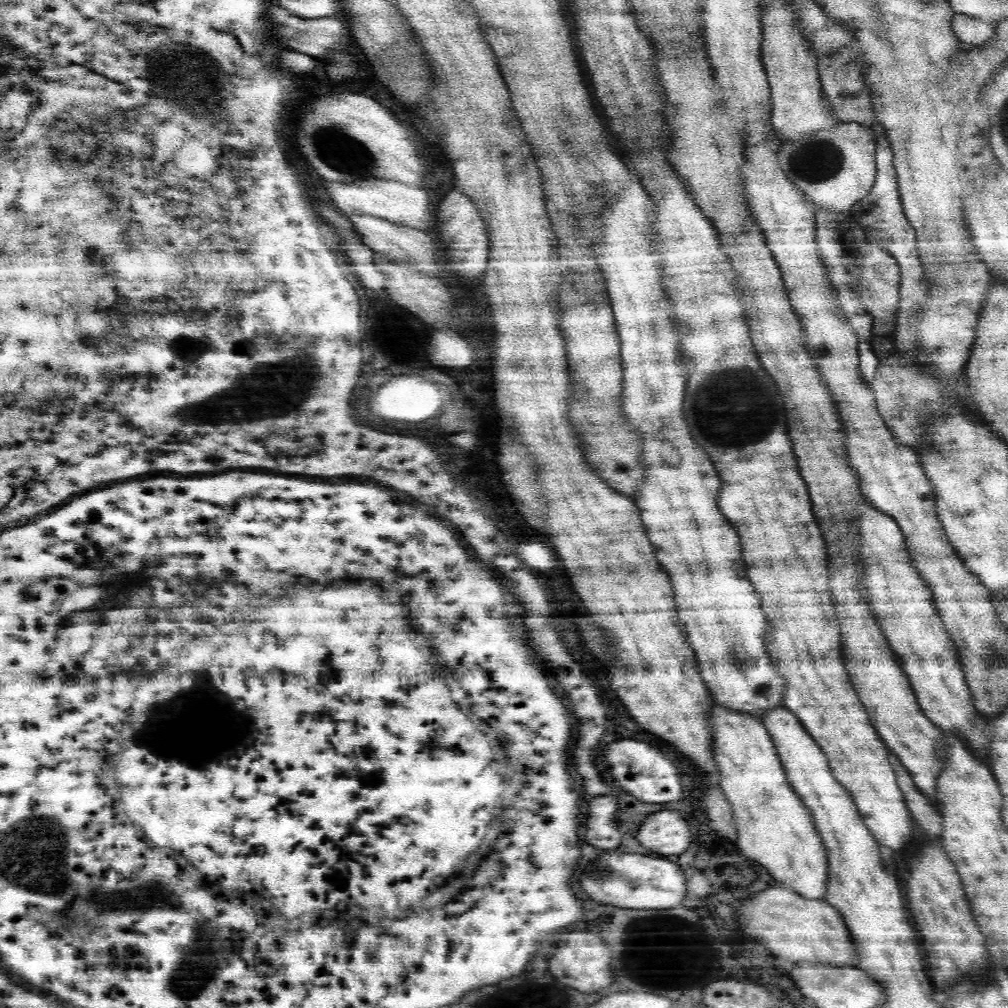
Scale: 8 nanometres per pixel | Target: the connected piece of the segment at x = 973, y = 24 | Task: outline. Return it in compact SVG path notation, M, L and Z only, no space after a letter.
M955 13L951 20L951 27L962 45L966 45L967 51L971 50L970 47L977 47L995 37L994 23L966 14Z

